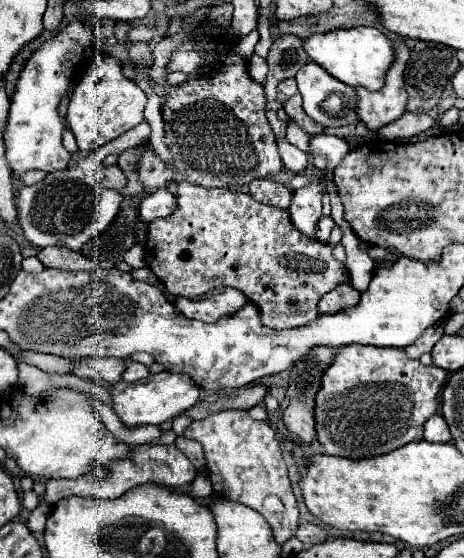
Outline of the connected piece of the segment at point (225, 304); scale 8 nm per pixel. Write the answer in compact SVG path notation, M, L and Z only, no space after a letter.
M220 287L205 297L197 297L197 299L179 297L175 303L177 303L177 309L185 313L185 317L209 323L241 309L241 305L247 303L247 297L235 288Z

